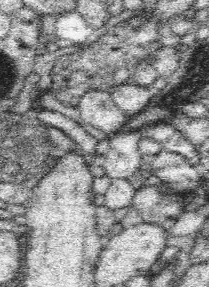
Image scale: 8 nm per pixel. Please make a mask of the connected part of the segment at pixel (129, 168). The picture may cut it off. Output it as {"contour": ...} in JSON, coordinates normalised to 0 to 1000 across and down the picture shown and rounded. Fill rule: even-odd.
{"contour":[[[574,460],[526,481],[526,530],[498,540],[507,613],[545,624],[612,624],[670,592],[675,537],[665,495],[689,467],[670,460]]]}

